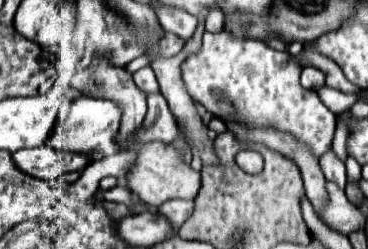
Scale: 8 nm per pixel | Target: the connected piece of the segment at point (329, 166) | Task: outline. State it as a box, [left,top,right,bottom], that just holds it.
[320,148,346,188]

